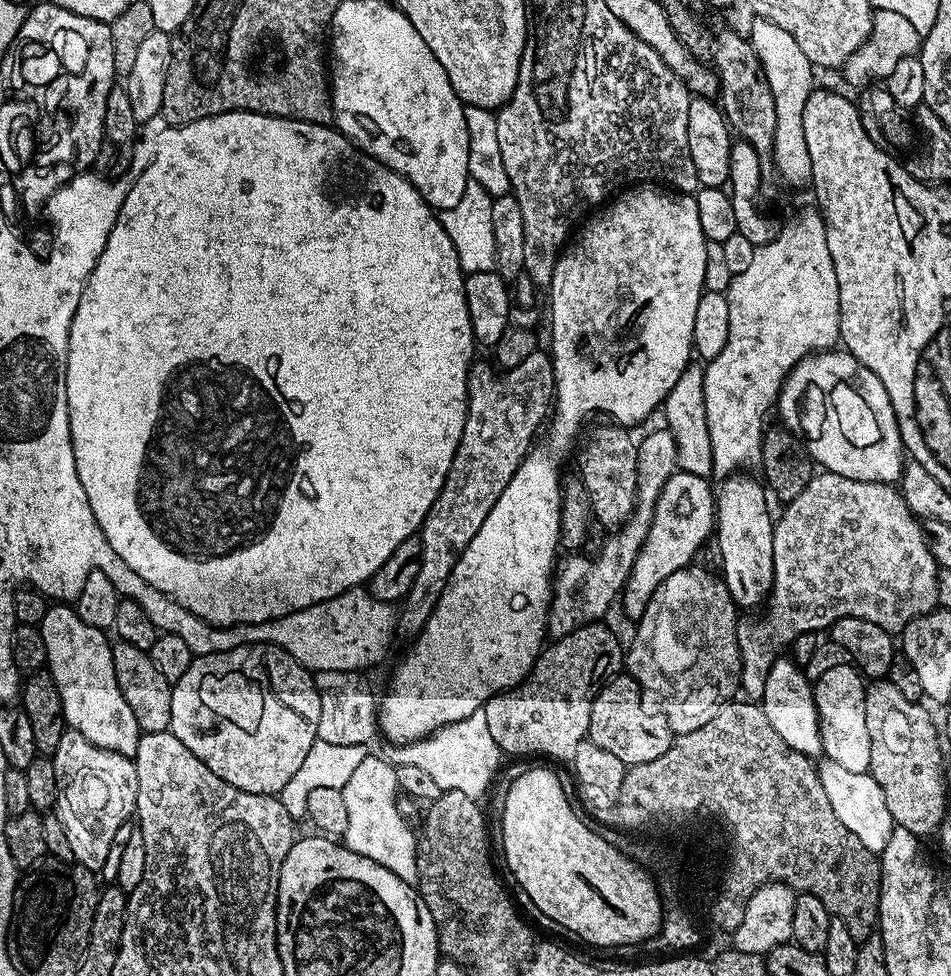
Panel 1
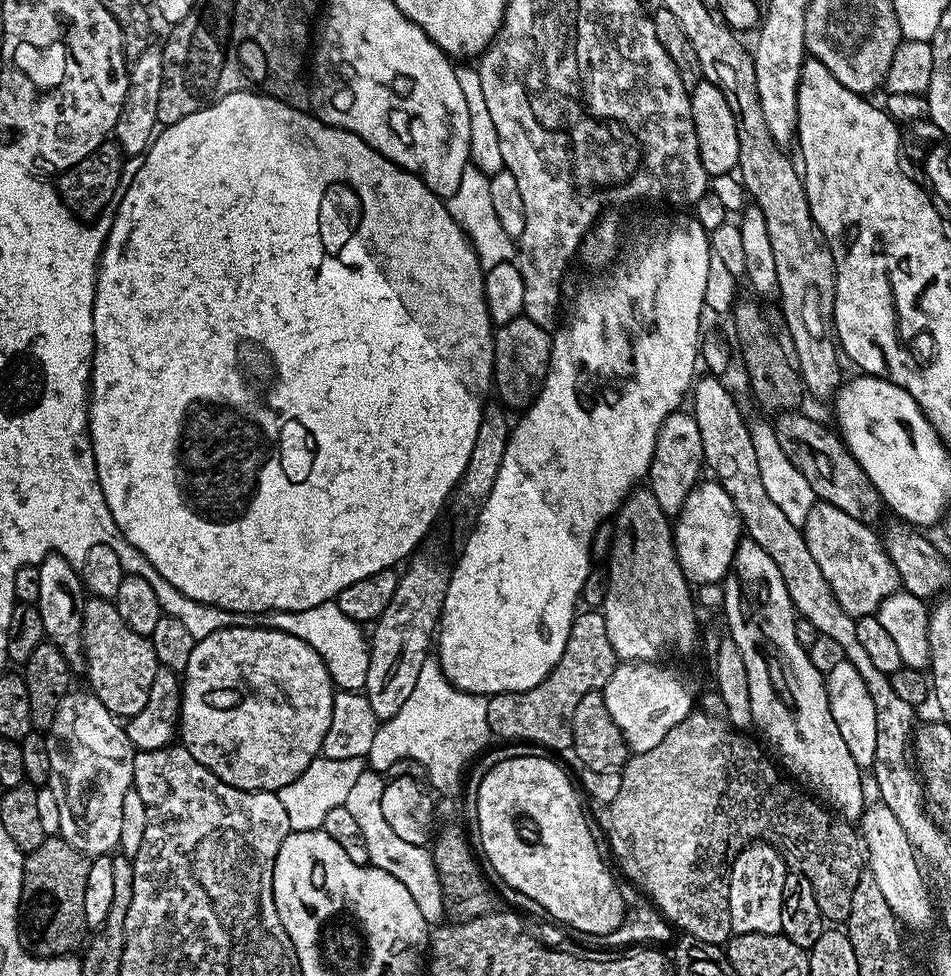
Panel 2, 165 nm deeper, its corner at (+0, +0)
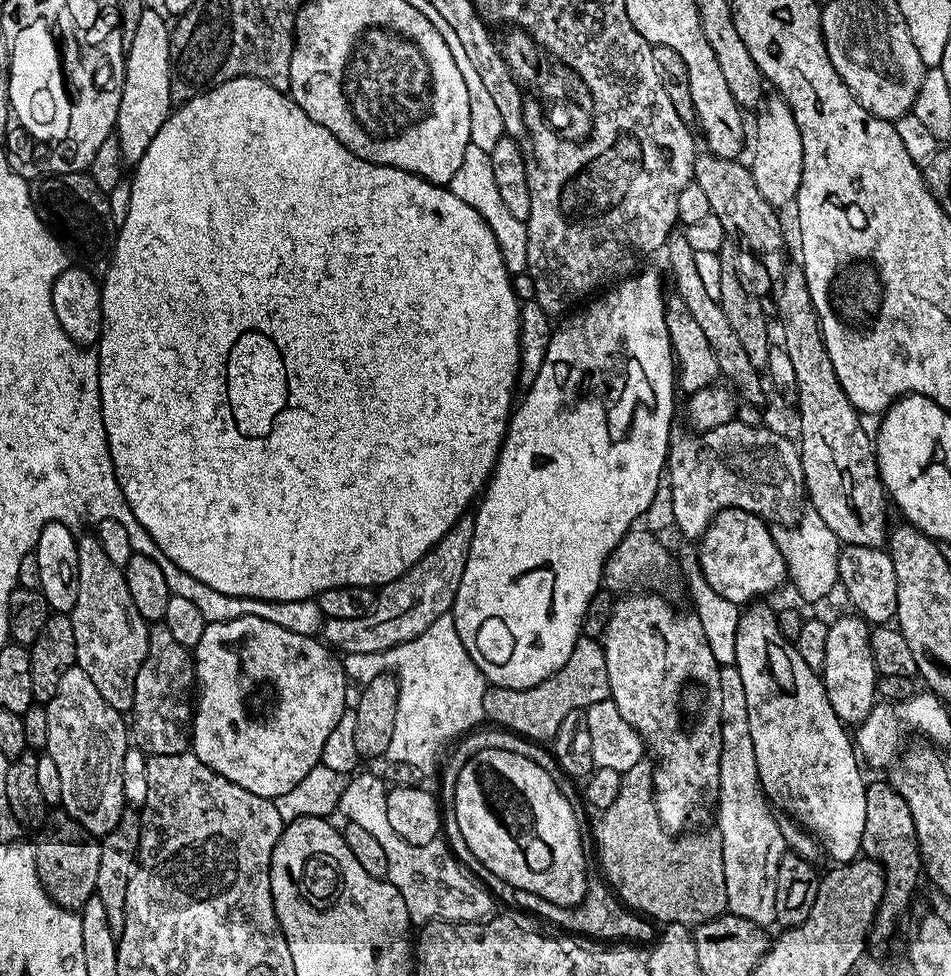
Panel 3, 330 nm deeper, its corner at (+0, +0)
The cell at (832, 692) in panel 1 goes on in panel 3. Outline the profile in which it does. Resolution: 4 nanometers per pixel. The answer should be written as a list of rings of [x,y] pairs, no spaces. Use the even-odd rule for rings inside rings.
[[[859,615],[840,616],[828,624],[826,634],[826,662],[822,679],[824,689],[834,706],[834,714],[844,721],[845,725],[858,726],[870,714],[877,703],[876,682],[878,673],[871,653],[870,628]]]

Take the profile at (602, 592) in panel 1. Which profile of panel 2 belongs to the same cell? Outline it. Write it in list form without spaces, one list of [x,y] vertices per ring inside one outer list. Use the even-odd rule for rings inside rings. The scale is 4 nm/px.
[[[691,411],[672,412],[658,430],[654,454],[646,477],[647,487],[651,488],[654,498],[658,498],[658,506],[662,506],[668,517],[679,516],[690,490],[695,488],[701,479],[700,472],[702,473],[703,468],[704,451],[702,434],[698,434],[698,422],[692,417]]]

